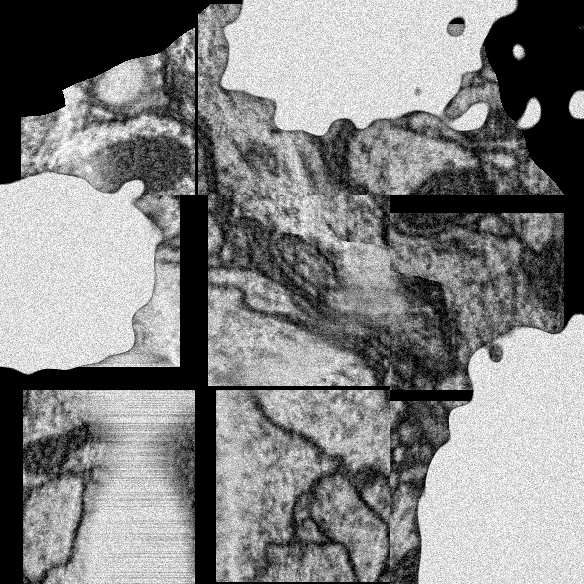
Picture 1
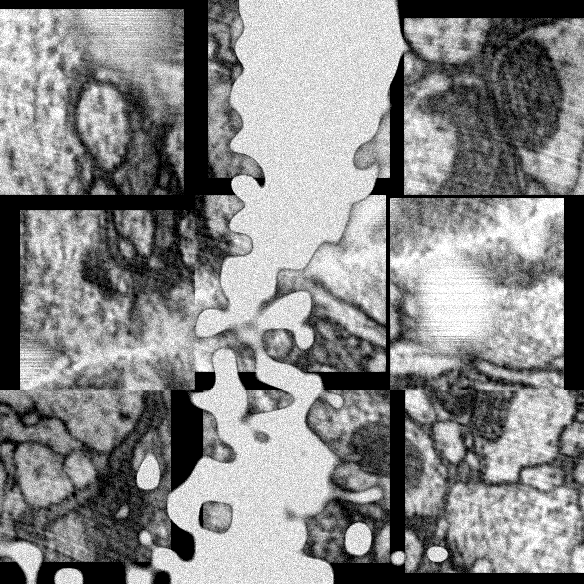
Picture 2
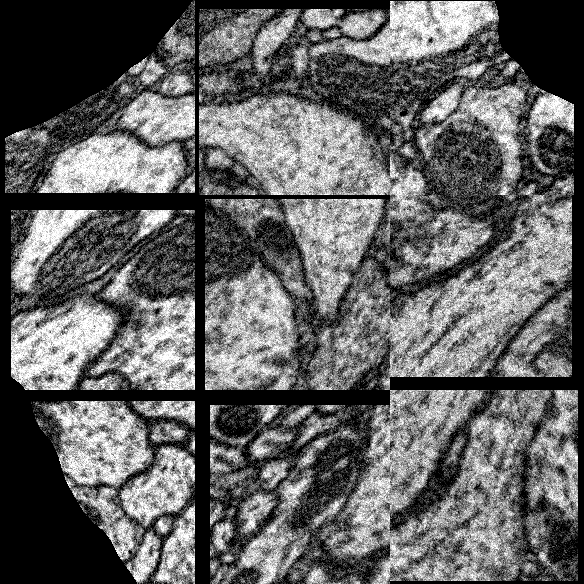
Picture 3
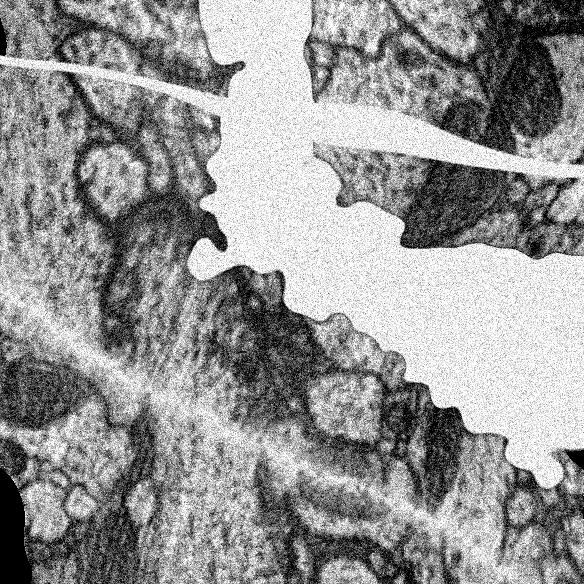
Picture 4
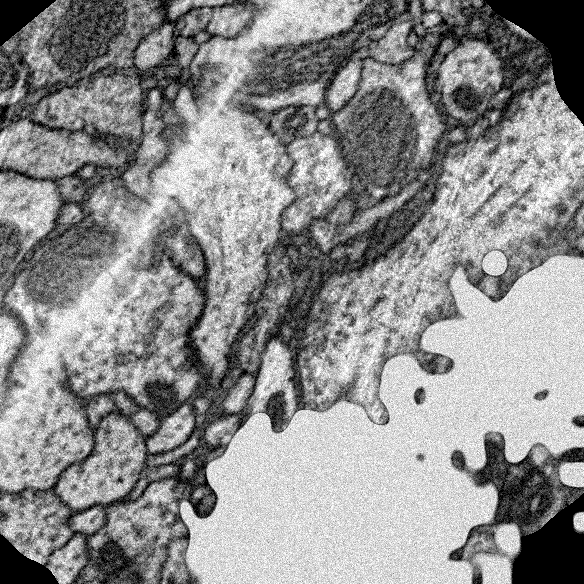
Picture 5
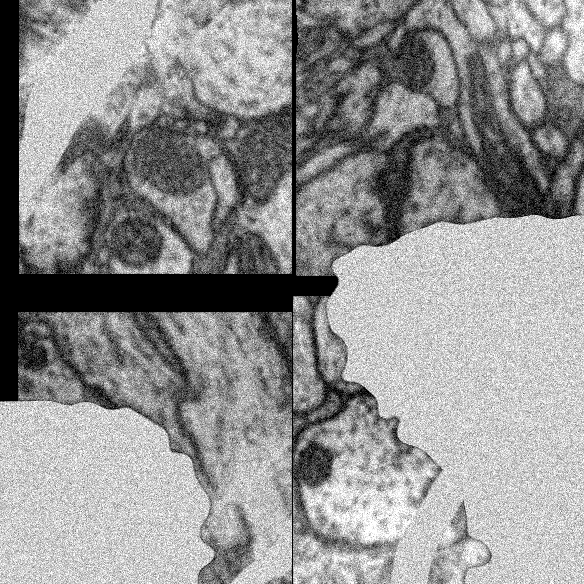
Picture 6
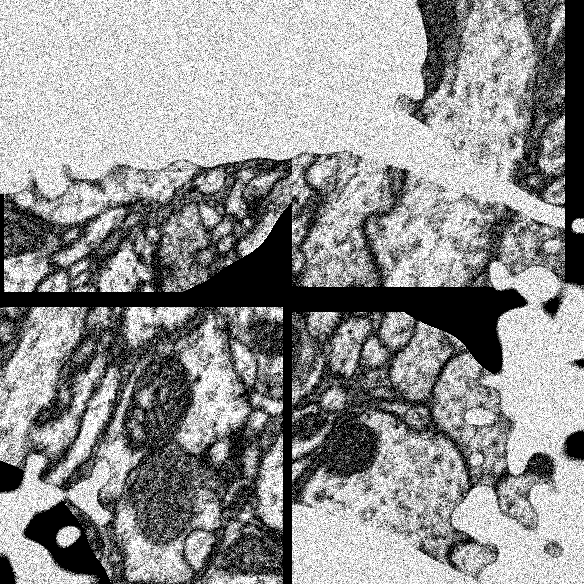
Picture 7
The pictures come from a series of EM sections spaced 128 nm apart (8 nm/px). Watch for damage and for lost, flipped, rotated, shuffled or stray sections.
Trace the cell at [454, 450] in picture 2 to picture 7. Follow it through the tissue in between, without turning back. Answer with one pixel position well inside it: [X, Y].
[199, 547]

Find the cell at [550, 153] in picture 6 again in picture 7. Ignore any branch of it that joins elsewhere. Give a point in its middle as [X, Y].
[334, 400]

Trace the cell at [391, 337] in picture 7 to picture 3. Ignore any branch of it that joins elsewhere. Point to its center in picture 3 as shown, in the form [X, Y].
[145, 562]

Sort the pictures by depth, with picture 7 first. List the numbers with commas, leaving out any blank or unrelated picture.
7, 6, 3, 5, 4, 1, 2

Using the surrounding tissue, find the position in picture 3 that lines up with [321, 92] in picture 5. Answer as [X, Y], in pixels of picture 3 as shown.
[412, 115]

